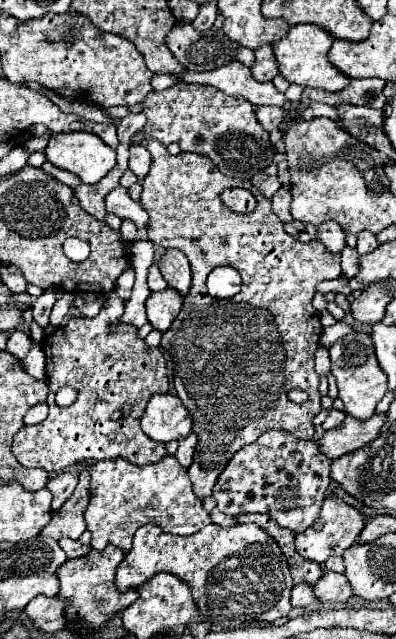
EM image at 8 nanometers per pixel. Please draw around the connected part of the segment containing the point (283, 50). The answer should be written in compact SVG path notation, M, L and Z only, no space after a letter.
M316 25L290 27L288 35L272 45L274 47L274 59L278 61L280 75L288 83L296 83L296 85L302 85L302 87L324 89L324 91L330 91L330 93L342 91L350 83L350 79L342 77L342 73L338 73L338 69L334 69L334 65L330 65L330 61L326 57L332 41L334 39L324 29L318 29Z

